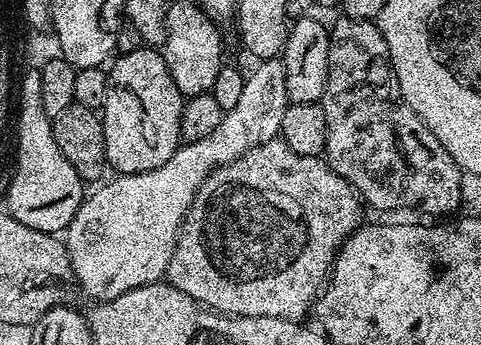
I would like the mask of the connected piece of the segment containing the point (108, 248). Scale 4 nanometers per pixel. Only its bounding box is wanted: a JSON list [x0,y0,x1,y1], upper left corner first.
[64,58,288,301]

